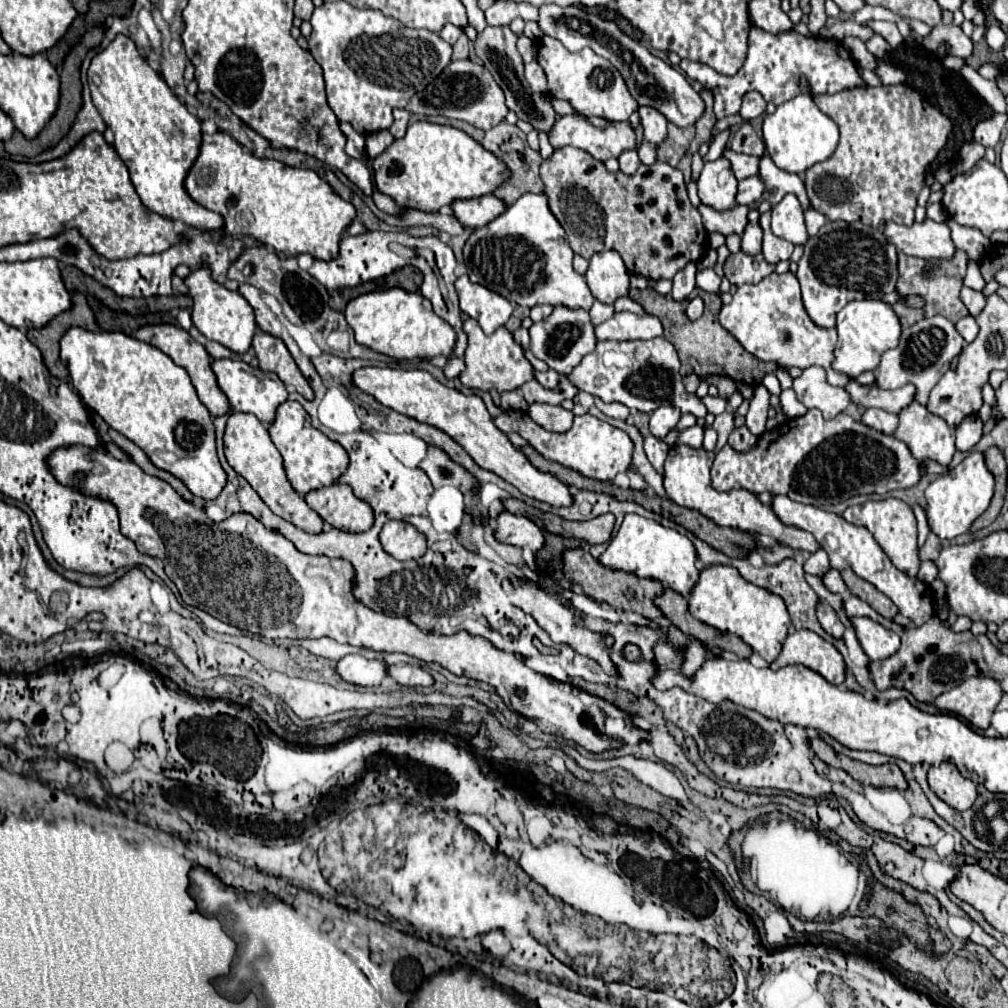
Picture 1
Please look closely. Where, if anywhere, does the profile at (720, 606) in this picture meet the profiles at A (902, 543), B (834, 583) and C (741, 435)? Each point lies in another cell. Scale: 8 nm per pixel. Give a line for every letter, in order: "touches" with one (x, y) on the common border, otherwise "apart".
A: apart
B: apart
C: apart

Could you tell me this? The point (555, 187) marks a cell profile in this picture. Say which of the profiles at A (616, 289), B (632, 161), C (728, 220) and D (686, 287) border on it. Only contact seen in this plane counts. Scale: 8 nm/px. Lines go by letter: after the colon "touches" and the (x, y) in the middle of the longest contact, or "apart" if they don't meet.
A: touches (618, 254)
B: touches (630, 174)
C: touches (701, 220)
D: touches (682, 267)

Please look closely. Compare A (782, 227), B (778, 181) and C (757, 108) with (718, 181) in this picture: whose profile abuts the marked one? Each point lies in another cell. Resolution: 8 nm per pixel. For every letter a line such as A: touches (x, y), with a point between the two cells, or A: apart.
A: apart
B: apart
C: apart

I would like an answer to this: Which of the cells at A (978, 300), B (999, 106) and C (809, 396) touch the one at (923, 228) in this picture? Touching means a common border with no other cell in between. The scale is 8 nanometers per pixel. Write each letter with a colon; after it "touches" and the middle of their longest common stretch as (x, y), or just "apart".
A: apart
B: apart
C: apart

